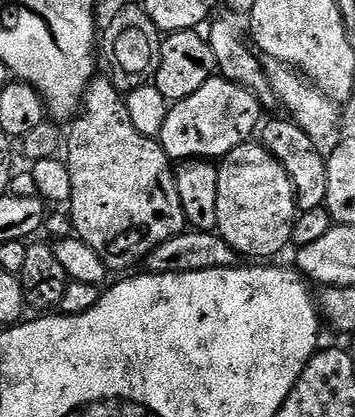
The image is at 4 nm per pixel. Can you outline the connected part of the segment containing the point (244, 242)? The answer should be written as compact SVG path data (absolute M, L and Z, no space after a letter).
M261 143L242 145L222 158L217 179L217 233L229 248L247 259L278 258L275 256L291 245L296 216L291 177Z

